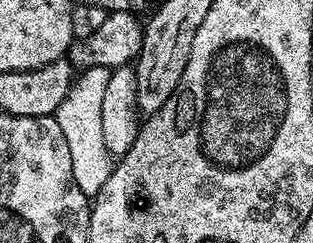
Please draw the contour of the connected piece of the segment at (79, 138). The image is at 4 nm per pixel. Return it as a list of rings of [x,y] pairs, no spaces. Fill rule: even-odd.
[[[94,64],[88,67],[80,78],[74,79],[71,91],[55,109],[53,117],[65,136],[65,144],[69,144],[69,156],[73,160],[73,180],[77,180],[77,188],[81,188],[85,195],[94,196],[101,192],[113,169],[113,158],[107,155],[109,137],[103,129],[103,97],[111,79],[111,70]]]

